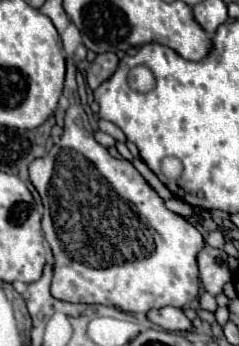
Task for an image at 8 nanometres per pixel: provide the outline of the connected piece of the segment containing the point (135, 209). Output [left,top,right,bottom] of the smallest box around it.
[29,63,205,315]

